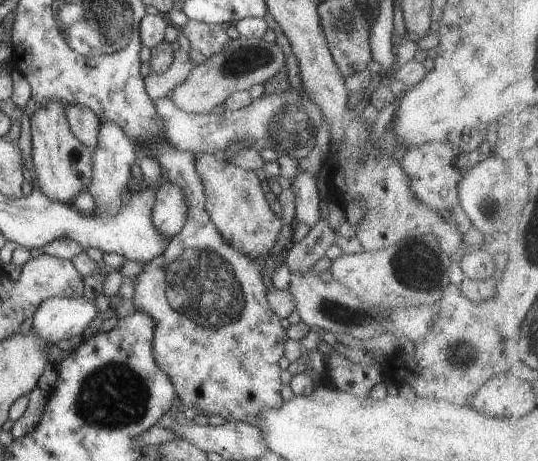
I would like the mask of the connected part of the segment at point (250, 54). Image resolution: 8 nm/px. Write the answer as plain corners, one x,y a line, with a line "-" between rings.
239,35
237,39
230,39
222,51
206,58
201,64
193,65
188,72
187,78
170,91
168,97
178,109
186,113
210,113
213,107
222,104
231,93
246,92
252,85
264,83
282,66
284,66
284,55
277,42
266,42
262,38
243,38

